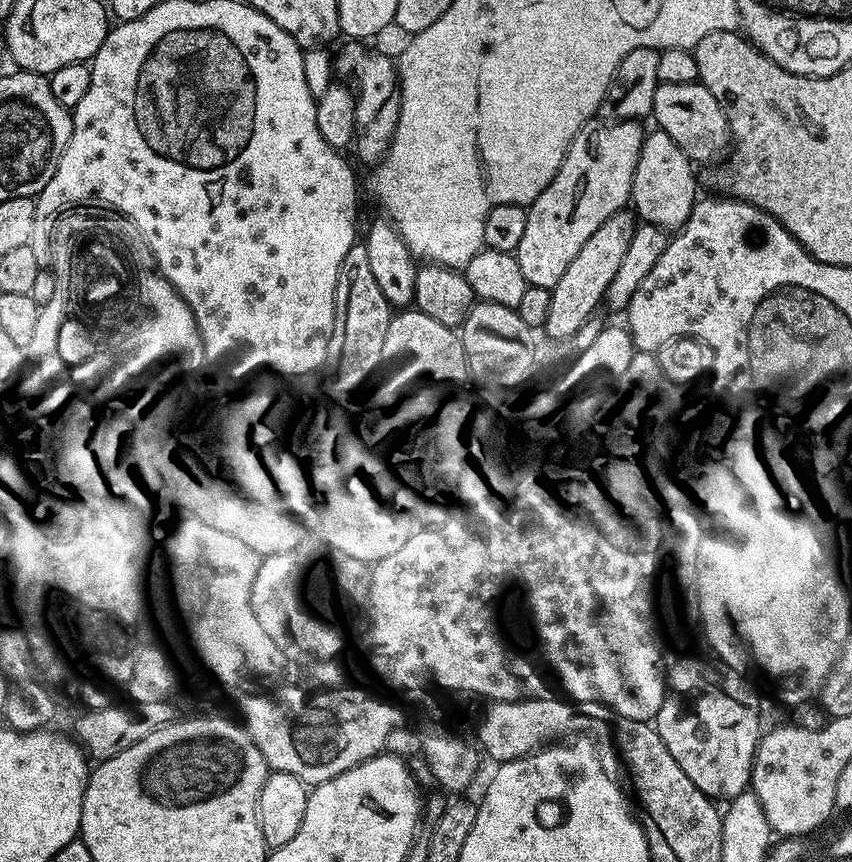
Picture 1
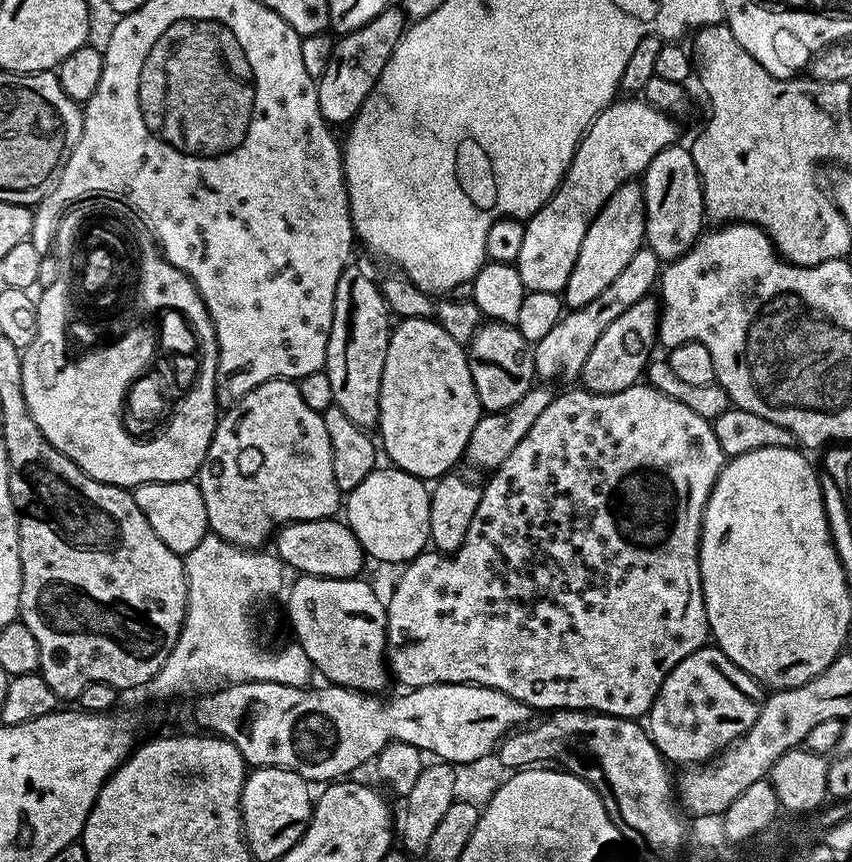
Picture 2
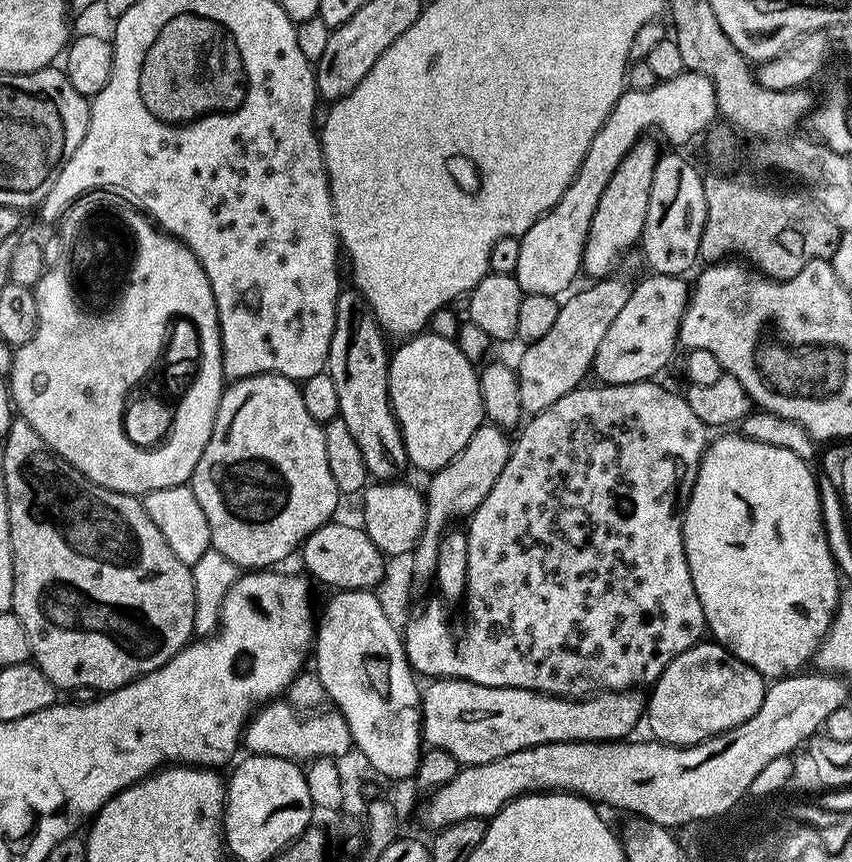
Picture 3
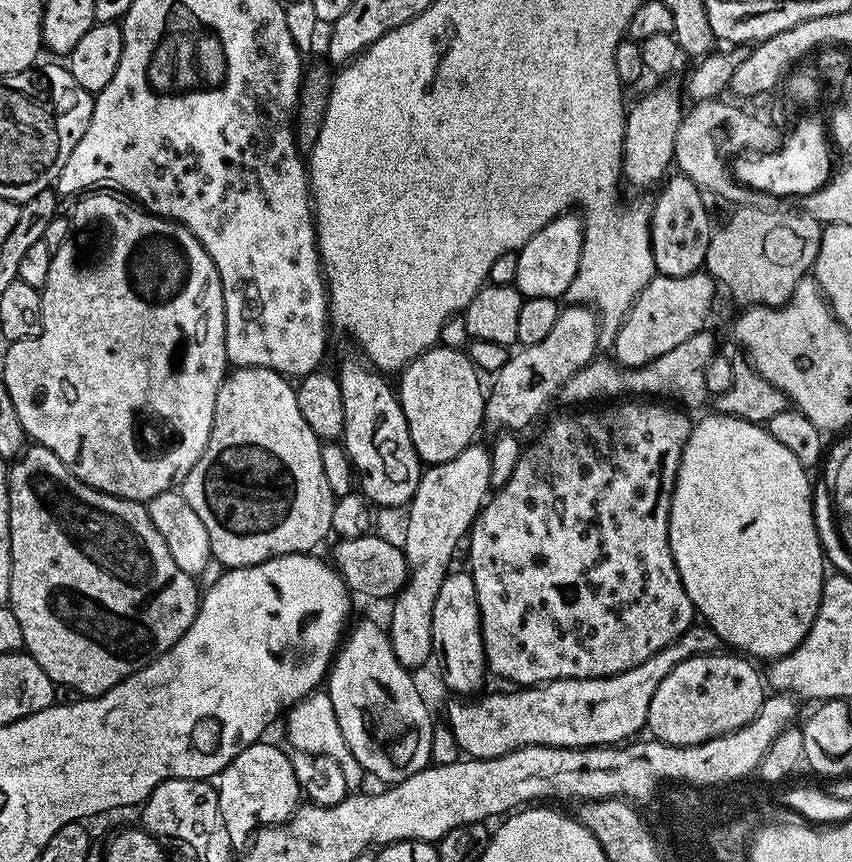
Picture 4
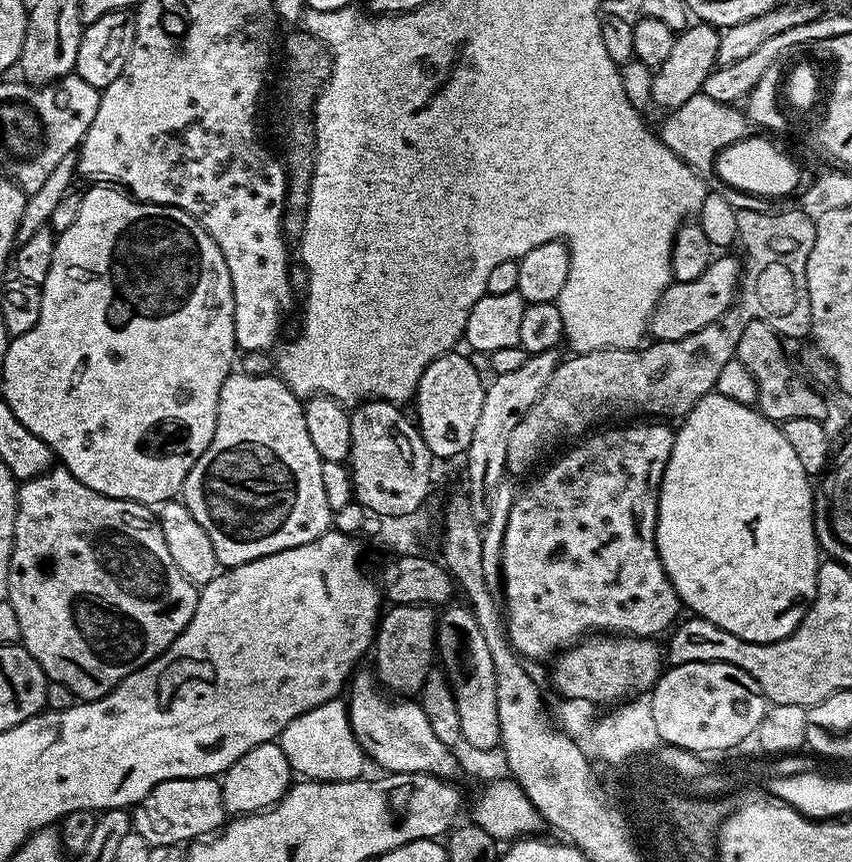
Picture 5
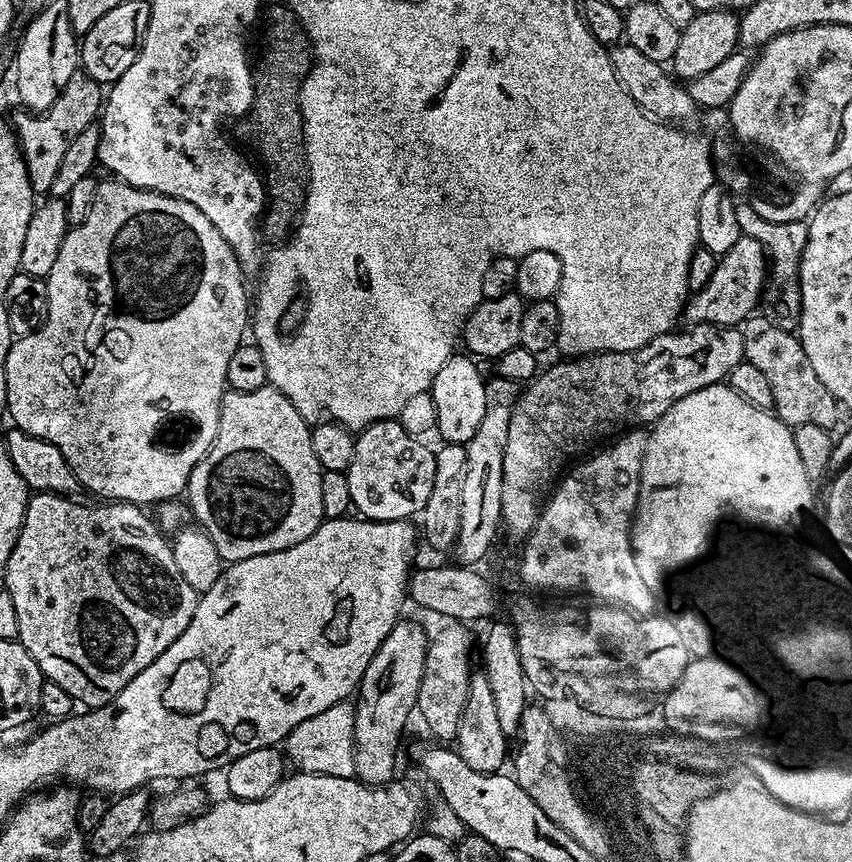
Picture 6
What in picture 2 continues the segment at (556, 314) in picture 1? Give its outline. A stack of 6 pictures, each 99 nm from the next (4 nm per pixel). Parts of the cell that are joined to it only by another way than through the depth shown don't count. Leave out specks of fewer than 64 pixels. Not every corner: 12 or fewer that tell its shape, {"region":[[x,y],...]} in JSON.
{"region":[[644,185],[598,210],[562,299],[594,302],[645,247]]}

